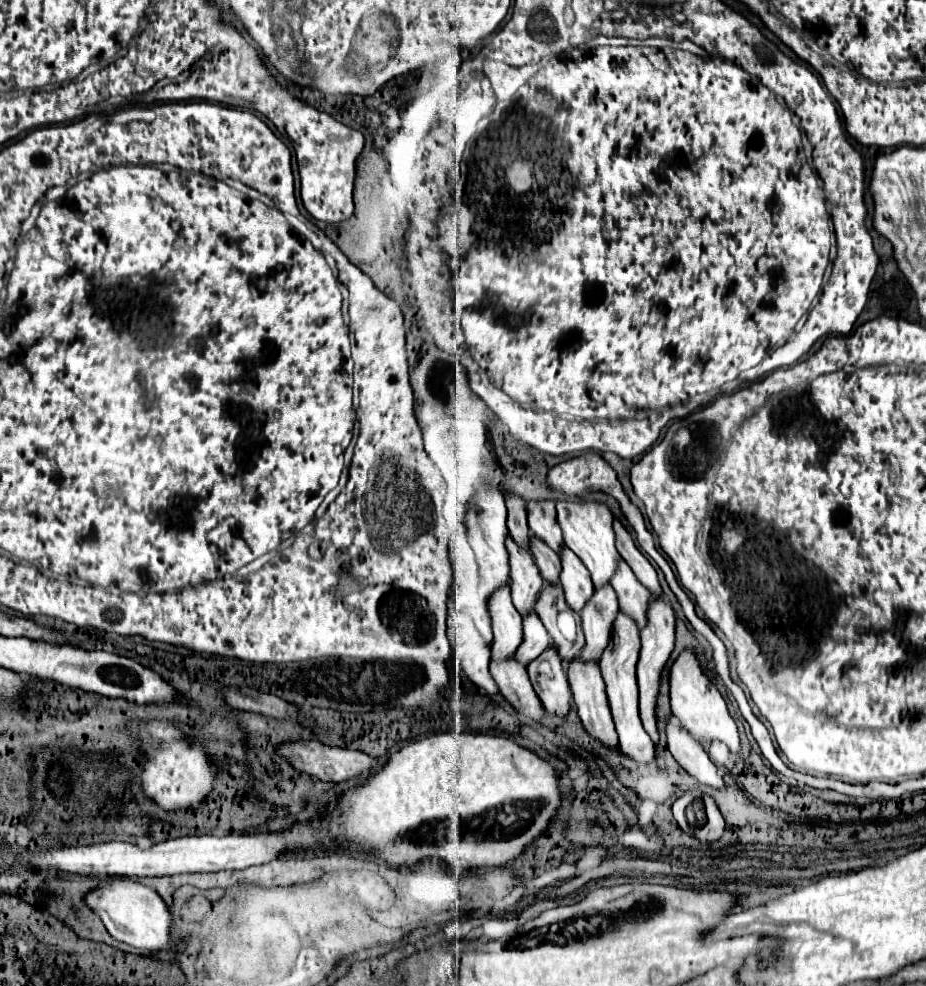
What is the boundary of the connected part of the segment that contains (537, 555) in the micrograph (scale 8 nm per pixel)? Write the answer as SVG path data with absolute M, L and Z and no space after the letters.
M531 536L529 552L531 552L543 580L559 582L559 556L557 556L557 552L547 548L547 544L543 544L543 540L539 540L537 536Z

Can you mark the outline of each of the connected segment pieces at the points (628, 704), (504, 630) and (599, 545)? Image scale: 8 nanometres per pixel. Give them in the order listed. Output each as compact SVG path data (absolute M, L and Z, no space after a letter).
M619 610L617 618L615 618L615 624L613 624L609 644L601 654L599 666L601 666L605 686L607 686L609 706L611 706L611 714L613 714L615 728L617 728L617 734L619 734L621 750L637 762L649 762L655 756L655 744L649 738L649 734L643 730L643 724L641 724L641 718L639 718L639 702L637 702L639 694L637 694L637 678L635 678L637 656L639 656L637 624L631 620L631 616L627 616L625 612Z
M509 586L497 588L495 594L487 602L493 630L493 658L503 660L515 652L521 644L521 614L515 610L511 602Z
M577 500L557 502L557 522L563 528L563 542L569 550L573 550L581 558L585 568L591 572L595 586L607 584L617 568L617 562L621 560L615 548L615 532L611 528L611 520L613 514L603 502L577 502Z

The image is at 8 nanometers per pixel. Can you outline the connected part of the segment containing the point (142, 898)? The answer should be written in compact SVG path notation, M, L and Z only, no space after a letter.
M109 876L99 888L87 890L83 902L103 920L109 934L125 944L147 952L157 952L171 946L171 912L155 890L133 882L127 876Z

